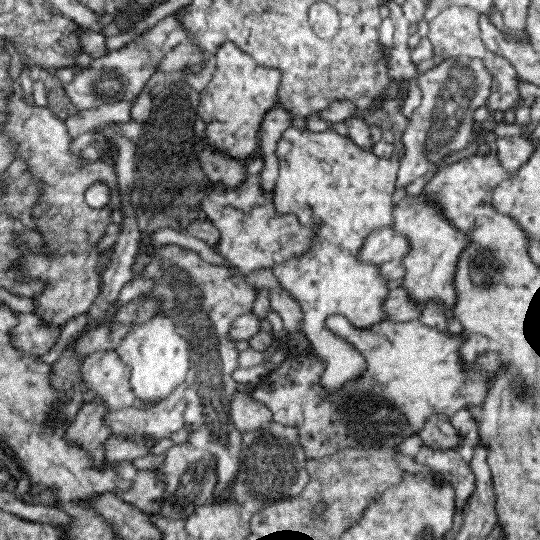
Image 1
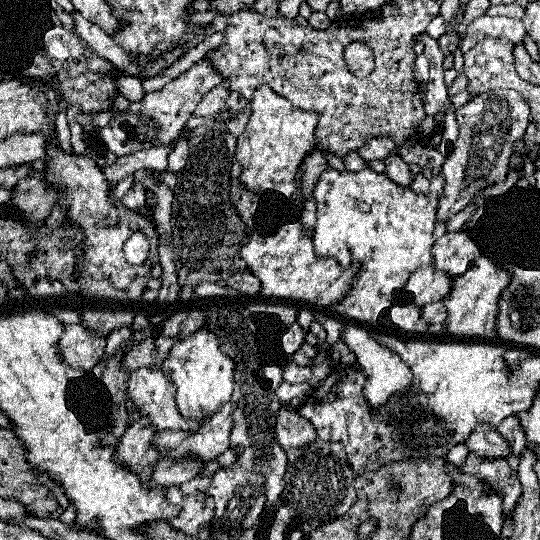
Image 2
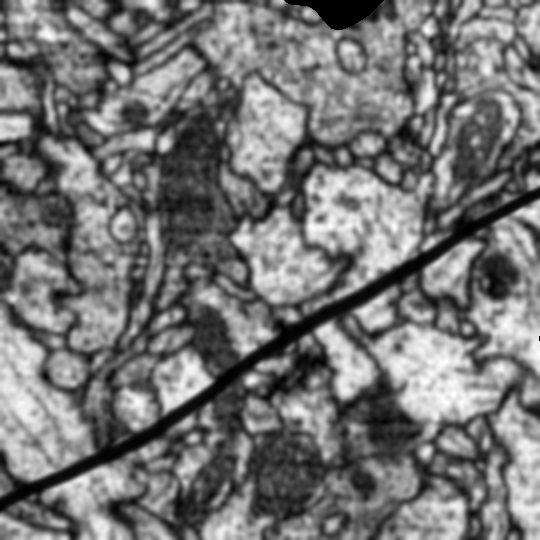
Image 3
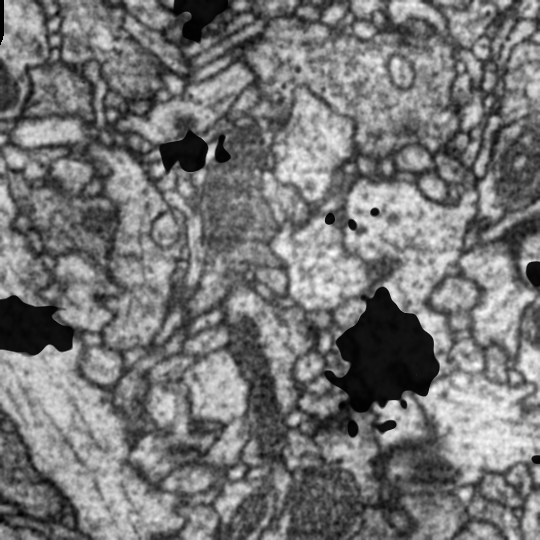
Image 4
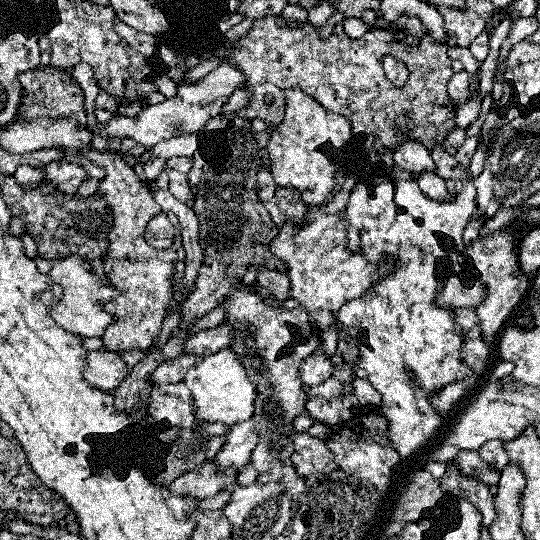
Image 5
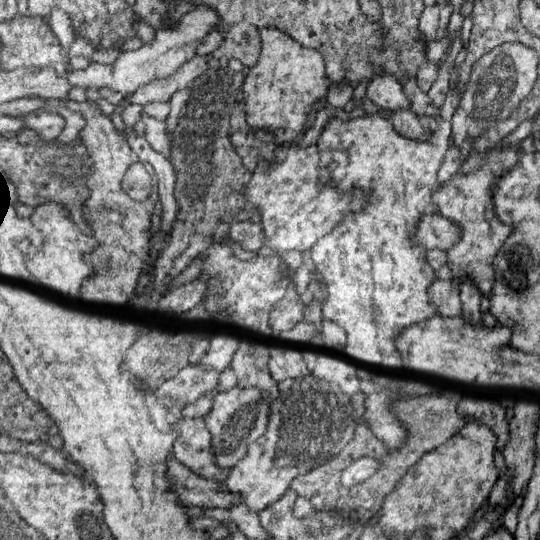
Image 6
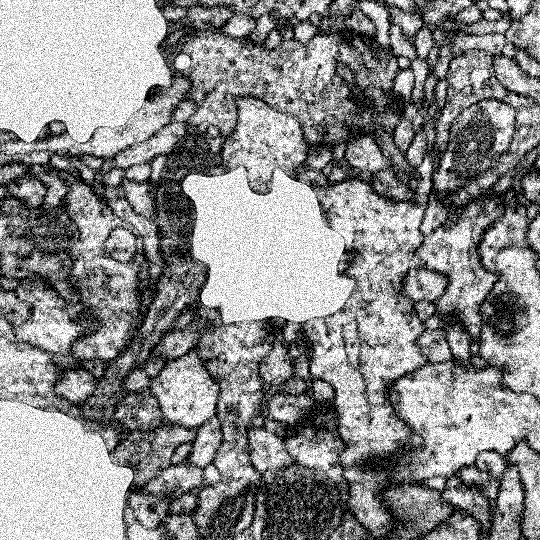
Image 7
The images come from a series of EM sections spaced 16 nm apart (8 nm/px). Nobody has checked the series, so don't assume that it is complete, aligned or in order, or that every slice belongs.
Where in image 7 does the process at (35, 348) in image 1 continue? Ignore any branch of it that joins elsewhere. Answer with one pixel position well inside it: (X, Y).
(76, 385)

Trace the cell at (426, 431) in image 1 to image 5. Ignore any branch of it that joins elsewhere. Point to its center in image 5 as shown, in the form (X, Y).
(470, 464)

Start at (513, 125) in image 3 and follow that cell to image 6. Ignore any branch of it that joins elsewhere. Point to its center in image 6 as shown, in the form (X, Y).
(501, 79)

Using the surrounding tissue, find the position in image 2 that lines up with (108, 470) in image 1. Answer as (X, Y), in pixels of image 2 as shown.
(155, 495)

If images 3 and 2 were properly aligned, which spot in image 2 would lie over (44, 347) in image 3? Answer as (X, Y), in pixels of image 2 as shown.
(61, 323)

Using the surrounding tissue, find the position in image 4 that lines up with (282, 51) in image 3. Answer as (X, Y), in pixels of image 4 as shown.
(333, 65)

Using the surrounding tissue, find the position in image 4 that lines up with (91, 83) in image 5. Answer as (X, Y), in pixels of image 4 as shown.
(100, 79)

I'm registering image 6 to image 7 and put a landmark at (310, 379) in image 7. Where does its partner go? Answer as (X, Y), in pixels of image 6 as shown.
(321, 323)

